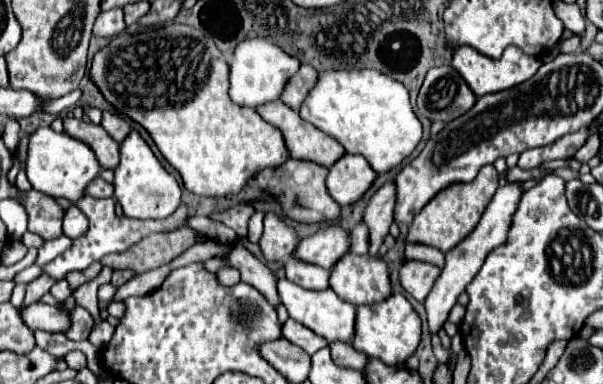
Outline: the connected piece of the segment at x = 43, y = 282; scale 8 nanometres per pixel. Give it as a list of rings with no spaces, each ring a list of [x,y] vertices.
[[[42,275],[42,277],[38,277],[36,281],[32,281],[32,283],[28,285],[28,289],[26,289],[26,297],[24,297],[24,301],[22,301],[22,307],[28,307],[28,305],[40,301],[42,295],[46,295],[56,281],[58,281],[58,279],[52,279],[50,275]]]

